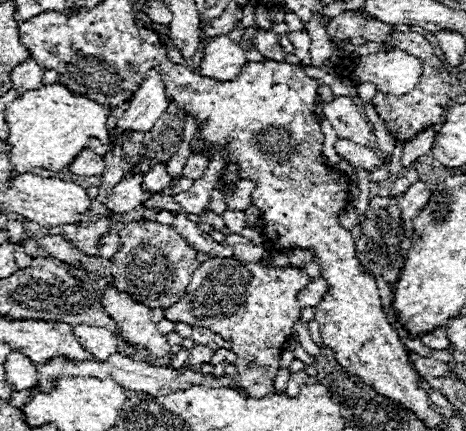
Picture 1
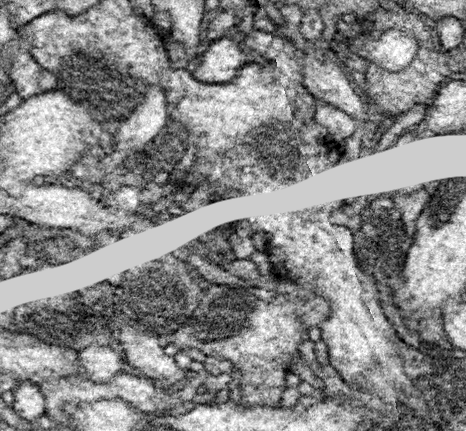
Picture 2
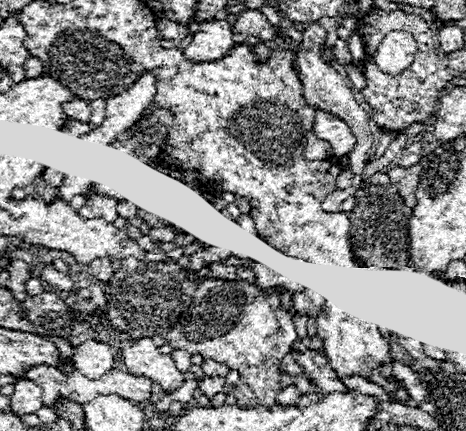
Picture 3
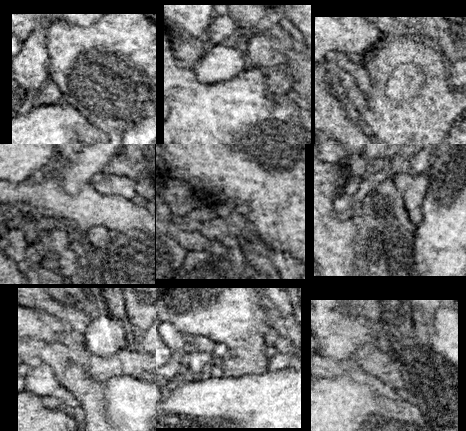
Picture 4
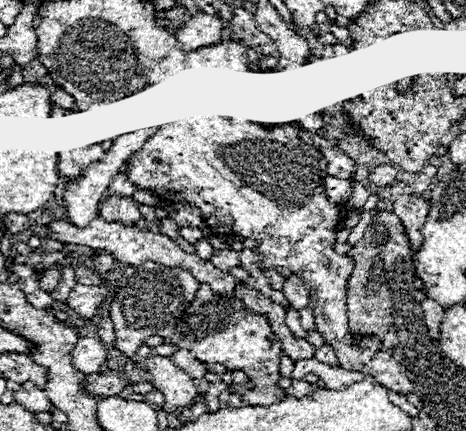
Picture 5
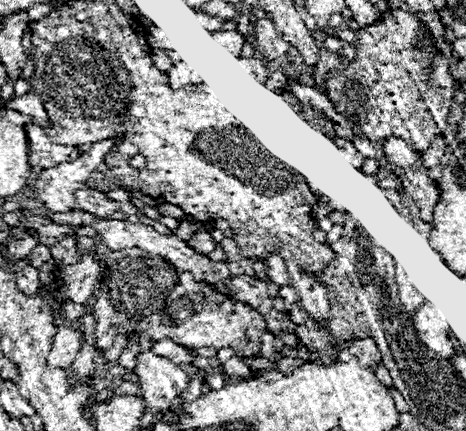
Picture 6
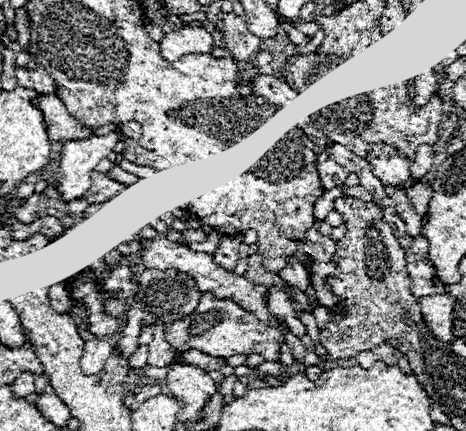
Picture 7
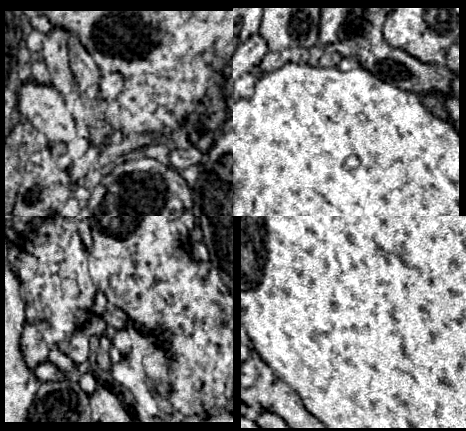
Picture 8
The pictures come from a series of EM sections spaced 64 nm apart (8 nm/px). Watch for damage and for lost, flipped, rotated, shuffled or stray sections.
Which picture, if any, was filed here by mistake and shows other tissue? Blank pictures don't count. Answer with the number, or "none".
8

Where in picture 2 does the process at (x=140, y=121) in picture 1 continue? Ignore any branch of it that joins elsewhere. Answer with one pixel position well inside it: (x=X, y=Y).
(x=147, y=121)

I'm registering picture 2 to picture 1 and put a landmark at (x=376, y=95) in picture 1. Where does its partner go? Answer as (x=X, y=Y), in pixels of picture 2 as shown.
(x=369, y=71)

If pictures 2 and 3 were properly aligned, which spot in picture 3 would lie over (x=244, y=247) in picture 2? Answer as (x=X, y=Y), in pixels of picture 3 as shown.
(x=230, y=208)

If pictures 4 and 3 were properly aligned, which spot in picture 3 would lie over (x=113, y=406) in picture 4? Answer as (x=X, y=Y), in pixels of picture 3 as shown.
(x=101, y=427)

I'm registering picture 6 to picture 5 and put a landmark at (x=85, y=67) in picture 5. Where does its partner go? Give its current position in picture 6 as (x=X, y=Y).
(x=73, y=92)

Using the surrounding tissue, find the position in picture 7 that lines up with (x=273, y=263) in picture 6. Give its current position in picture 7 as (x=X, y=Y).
(x=298, y=275)

